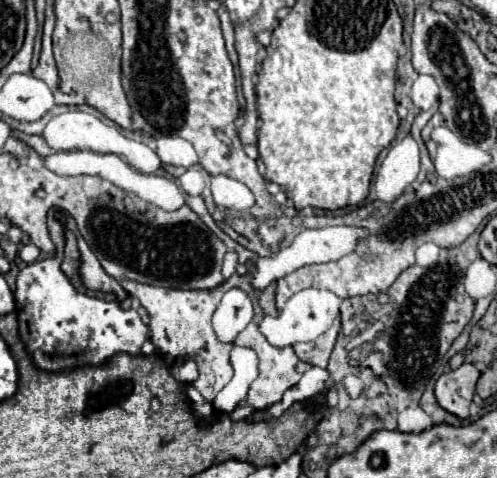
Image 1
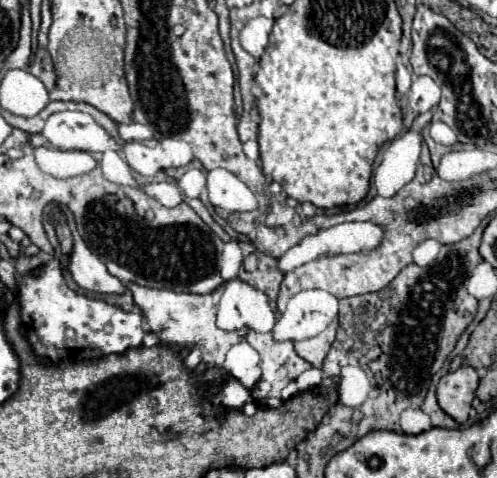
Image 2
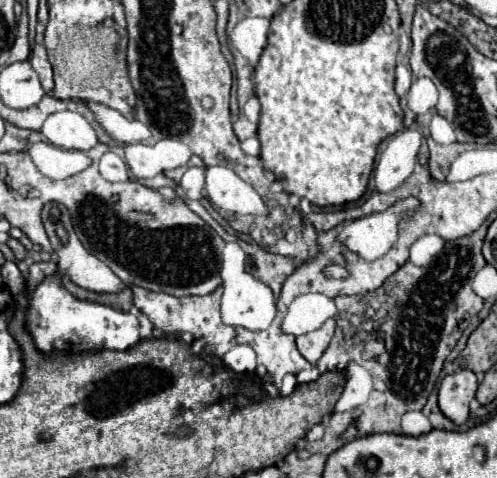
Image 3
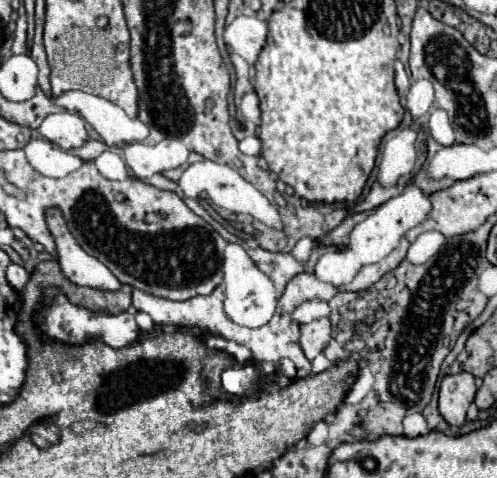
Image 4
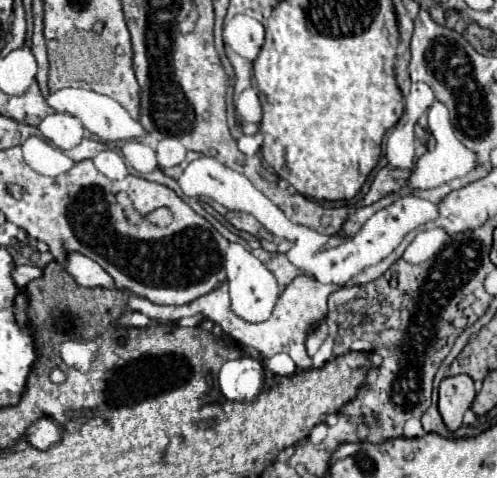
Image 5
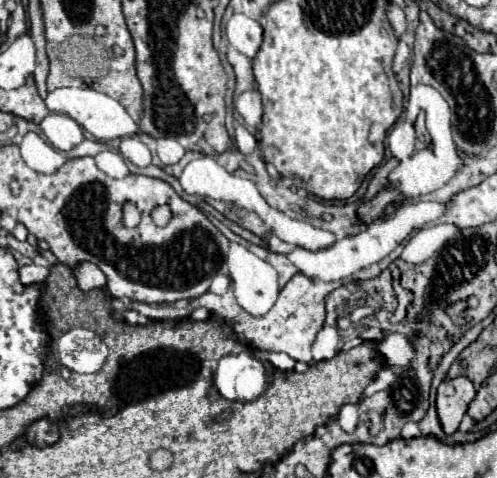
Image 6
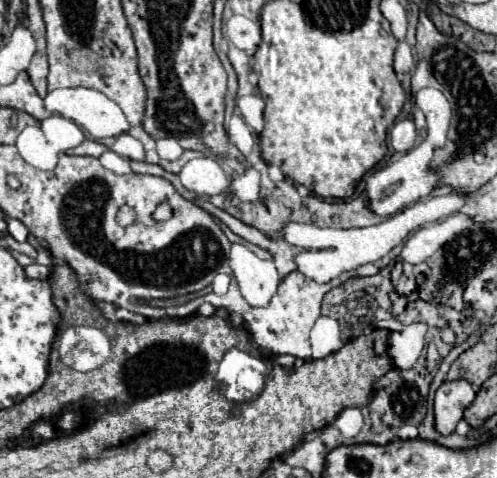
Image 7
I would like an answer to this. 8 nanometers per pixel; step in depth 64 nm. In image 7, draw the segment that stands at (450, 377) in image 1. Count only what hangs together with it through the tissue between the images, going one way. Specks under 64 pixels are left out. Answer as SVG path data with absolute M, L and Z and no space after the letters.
M444 382L434 396L434 428L444 436L452 434L456 424L462 420L464 410L474 402L474 398L476 394L470 382Z

